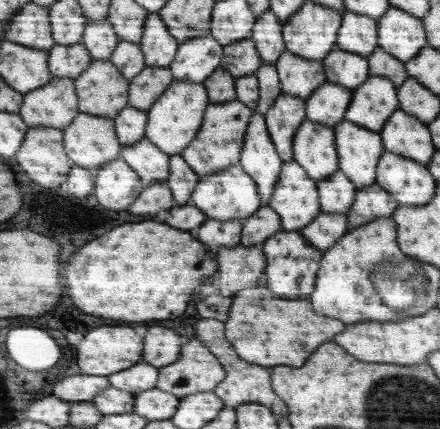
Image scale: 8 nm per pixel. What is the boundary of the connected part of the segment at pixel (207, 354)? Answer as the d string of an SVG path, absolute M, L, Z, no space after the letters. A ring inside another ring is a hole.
M191 338L184 344L181 358L159 370L156 387L183 397L213 391L226 378L226 369L201 340Z

